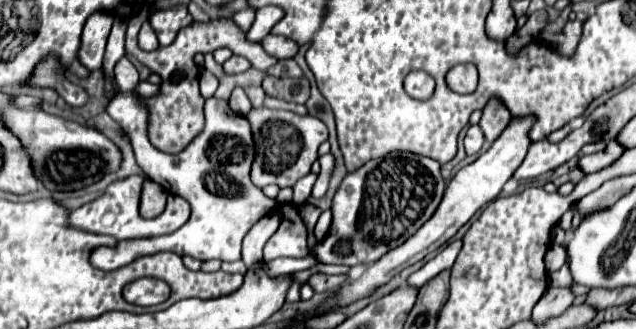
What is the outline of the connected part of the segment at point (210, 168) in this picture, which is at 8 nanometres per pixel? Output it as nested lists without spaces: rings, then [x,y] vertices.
[[[123,57],[115,65],[115,79],[121,87],[121,93],[111,99],[111,103],[107,105],[107,113],[129,135],[133,153],[135,153],[135,161],[147,177],[143,183],[143,191],[141,191],[139,213],[147,219],[157,217],[165,209],[167,191],[169,191],[169,193],[175,193],[175,195],[181,195],[183,199],[187,199],[187,203],[191,205],[191,217],[183,227],[179,227],[177,231],[173,231],[169,235],[127,239],[127,241],[119,241],[115,247],[109,247],[109,249],[105,249],[105,247],[95,249],[91,253],[91,263],[95,267],[99,267],[103,271],[113,271],[113,269],[133,263],[137,257],[153,255],[157,251],[173,251],[177,255],[191,255],[199,261],[243,259],[243,263],[249,269],[257,269],[263,265],[263,259],[271,261],[277,257],[305,257],[309,253],[309,249],[305,245],[305,225],[299,217],[297,207],[293,207],[289,203],[279,205],[273,199],[265,197],[261,189],[255,189],[255,185],[251,185],[249,169],[251,169],[255,149],[253,149],[253,141],[251,141],[251,129],[249,129],[245,117],[235,115],[227,101],[211,97],[205,103],[203,131],[181,153],[169,155],[169,153],[155,149],[147,139],[147,109],[141,103],[141,97],[133,93],[133,89],[137,85],[137,69],[133,67],[133,63],[127,57]]]

